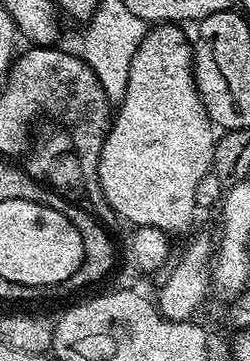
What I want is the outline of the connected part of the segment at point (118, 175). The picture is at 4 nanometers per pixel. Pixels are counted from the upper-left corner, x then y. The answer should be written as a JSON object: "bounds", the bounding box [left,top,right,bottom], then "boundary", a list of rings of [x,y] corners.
{"bounds":[96,23,215,235],"boundary":[[[157,23],[139,43],[131,59],[127,91],[116,106],[96,171],[107,203],[116,211],[118,218],[125,220],[126,217],[133,227],[159,227],[170,235],[183,232],[192,223],[193,212],[198,212],[196,187],[213,168],[215,144],[213,120],[197,92],[194,46],[181,29],[184,28],[177,23]]]}

